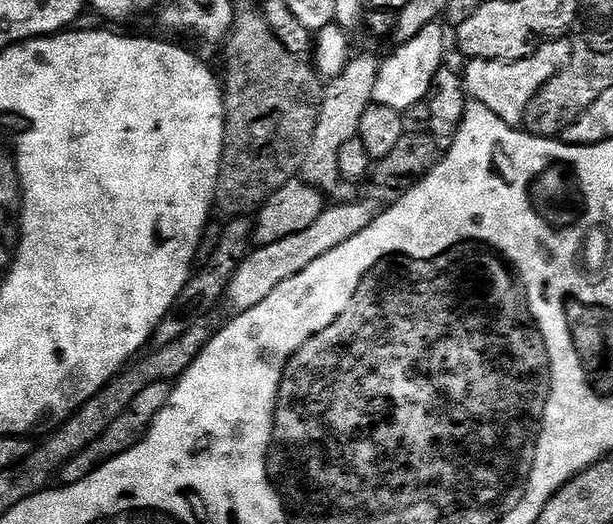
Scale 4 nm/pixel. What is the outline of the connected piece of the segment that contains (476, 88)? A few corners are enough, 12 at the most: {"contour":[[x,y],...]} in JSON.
{"contour":[[547,39],[520,61],[468,60],[463,88],[506,125],[567,64]]}

